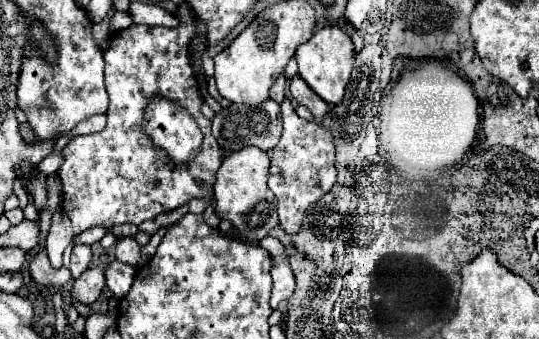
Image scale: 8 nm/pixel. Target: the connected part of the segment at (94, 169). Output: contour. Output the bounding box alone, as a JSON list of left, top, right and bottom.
[58,24,222,234]

